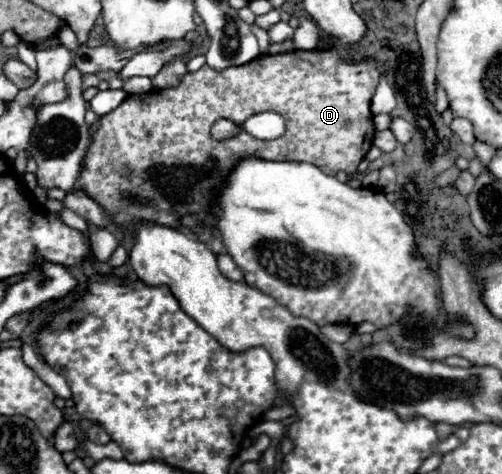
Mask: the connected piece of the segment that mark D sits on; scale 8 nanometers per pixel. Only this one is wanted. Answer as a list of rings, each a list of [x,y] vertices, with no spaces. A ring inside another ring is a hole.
[[[292,50],[284,54],[262,54],[244,66],[224,68],[224,72],[216,72],[204,64],[198,72],[188,72],[178,86],[164,88],[160,92],[130,94],[114,112],[102,116],[100,126],[92,136],[92,144],[82,160],[82,170],[74,188],[84,188],[84,192],[88,192],[88,196],[92,196],[92,200],[104,208],[112,222],[124,228],[140,224],[140,220],[156,220],[158,212],[202,216],[208,224],[214,224],[210,210],[216,206],[220,186],[226,184],[232,168],[236,168],[244,156],[316,164],[316,168],[330,176],[336,176],[340,170],[352,176],[370,150],[376,132],[372,124],[370,102],[378,80],[380,72],[372,62],[348,64],[338,60],[336,50]],[[258,112],[278,112],[286,120],[286,132],[276,140],[258,140],[246,130],[242,130],[236,138],[222,142],[210,136],[210,128],[218,118],[228,118],[242,126]],[[128,196],[140,196],[140,200],[148,200],[148,204],[144,204],[144,208],[136,208],[136,204],[128,204]]]

